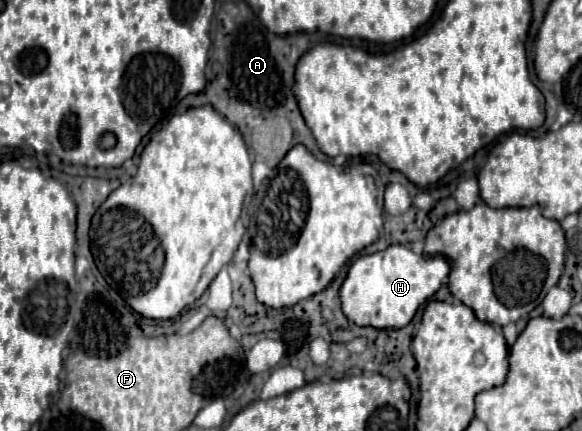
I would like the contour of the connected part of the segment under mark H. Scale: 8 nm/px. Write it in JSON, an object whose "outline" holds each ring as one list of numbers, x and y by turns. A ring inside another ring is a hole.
{"outline":[[389,245,385,251,363,255,353,261,341,287,343,313,359,327,403,329,411,323,417,309,423,307,445,283,451,265,445,257,423,257,405,245]]}

